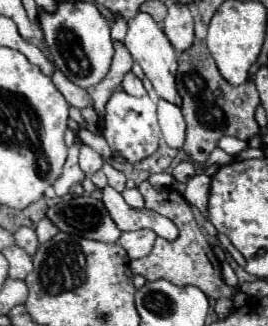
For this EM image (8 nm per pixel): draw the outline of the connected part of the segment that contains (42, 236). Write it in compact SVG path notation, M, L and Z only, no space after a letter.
M43 219L43 221L39 221L39 225L37 225L37 237L39 237L39 243L45 243L45 241L49 241L53 235L57 233L57 227L49 221L49 219Z

